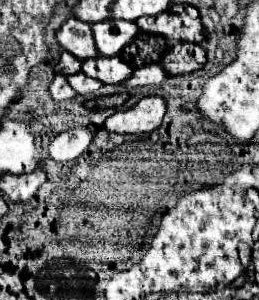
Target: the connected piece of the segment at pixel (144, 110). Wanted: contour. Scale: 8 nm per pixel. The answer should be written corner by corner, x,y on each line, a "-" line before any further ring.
147,96
133,108
109,116
103,124
105,130
117,134
145,134
161,126
165,116
165,100
161,96

